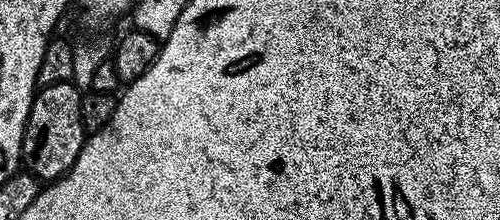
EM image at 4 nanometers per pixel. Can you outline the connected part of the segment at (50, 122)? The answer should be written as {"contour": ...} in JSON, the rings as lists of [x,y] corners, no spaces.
{"contour":[[[70,81],[50,83],[47,87],[42,85],[35,90],[22,138],[22,163],[25,170],[35,179],[60,179],[72,169],[76,157],[80,157],[82,147],[88,138],[88,132],[80,121],[82,97],[83,92]]]}

